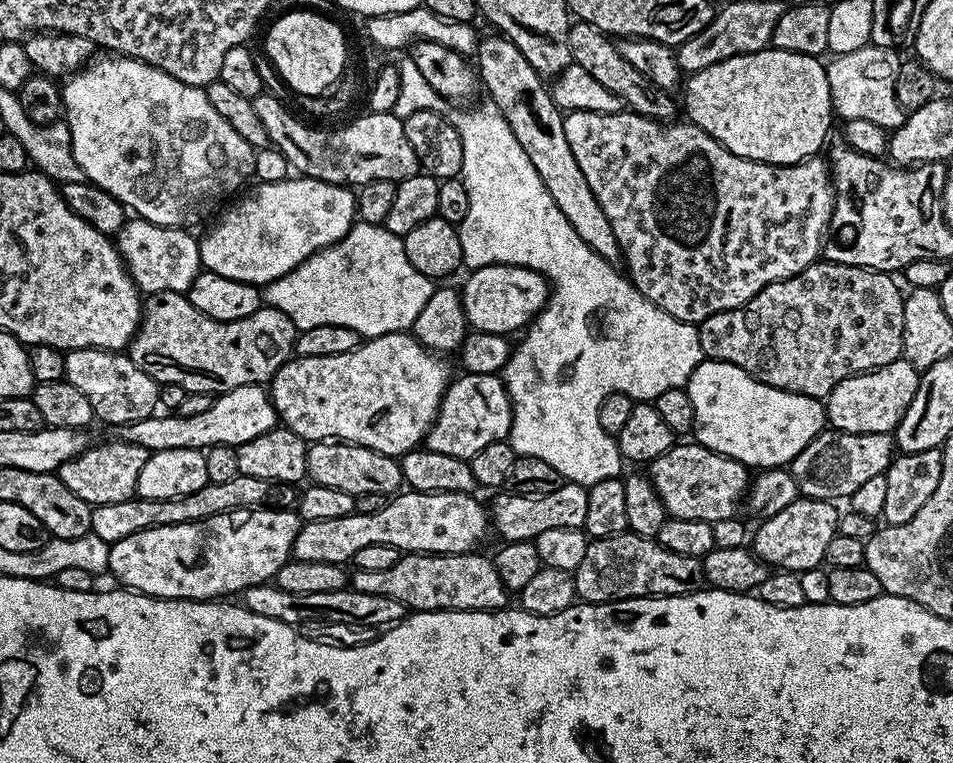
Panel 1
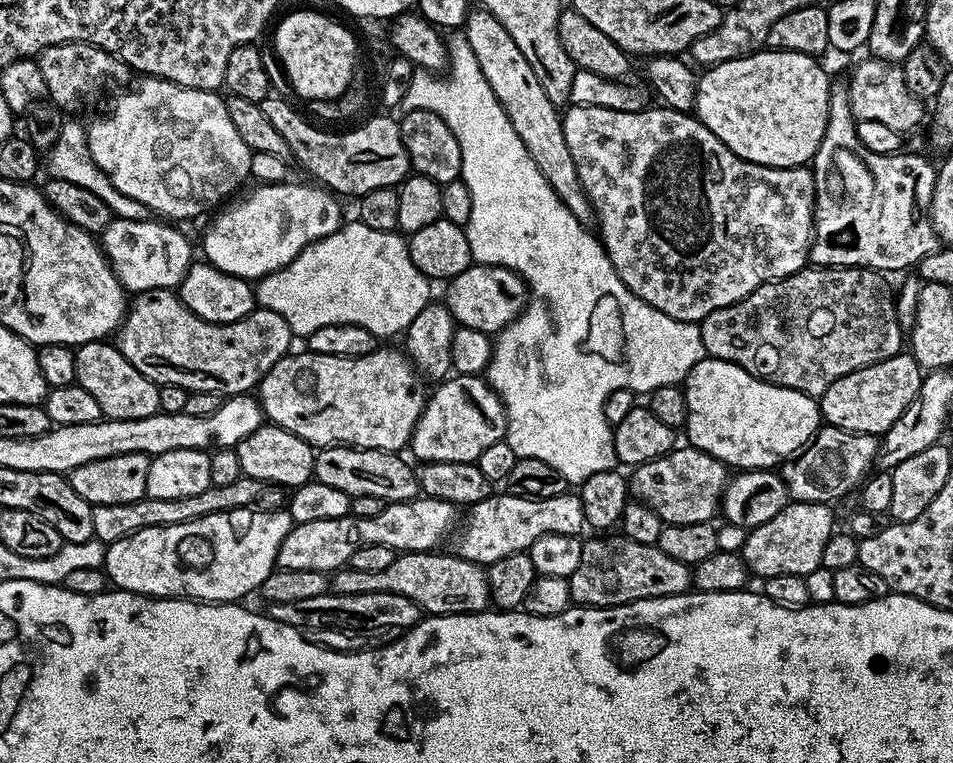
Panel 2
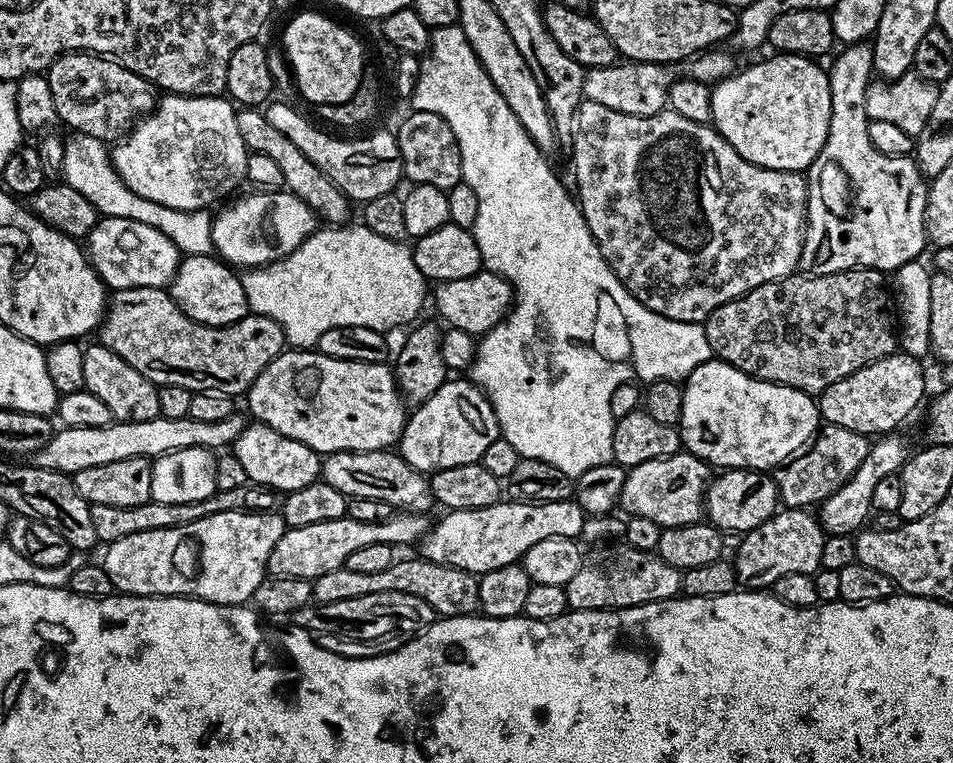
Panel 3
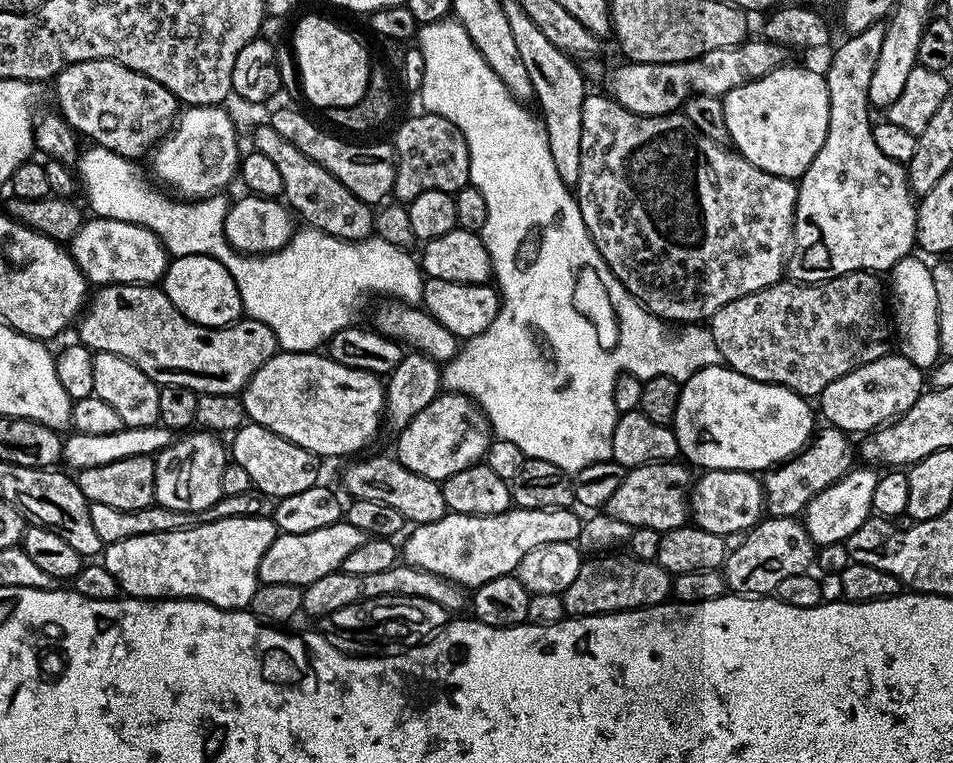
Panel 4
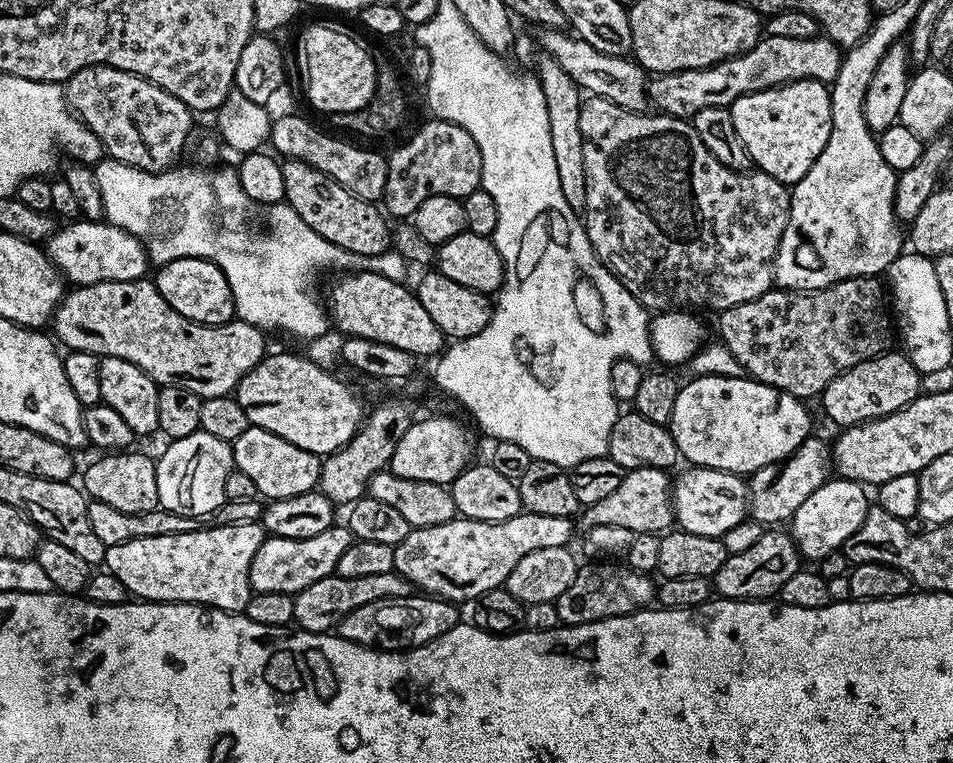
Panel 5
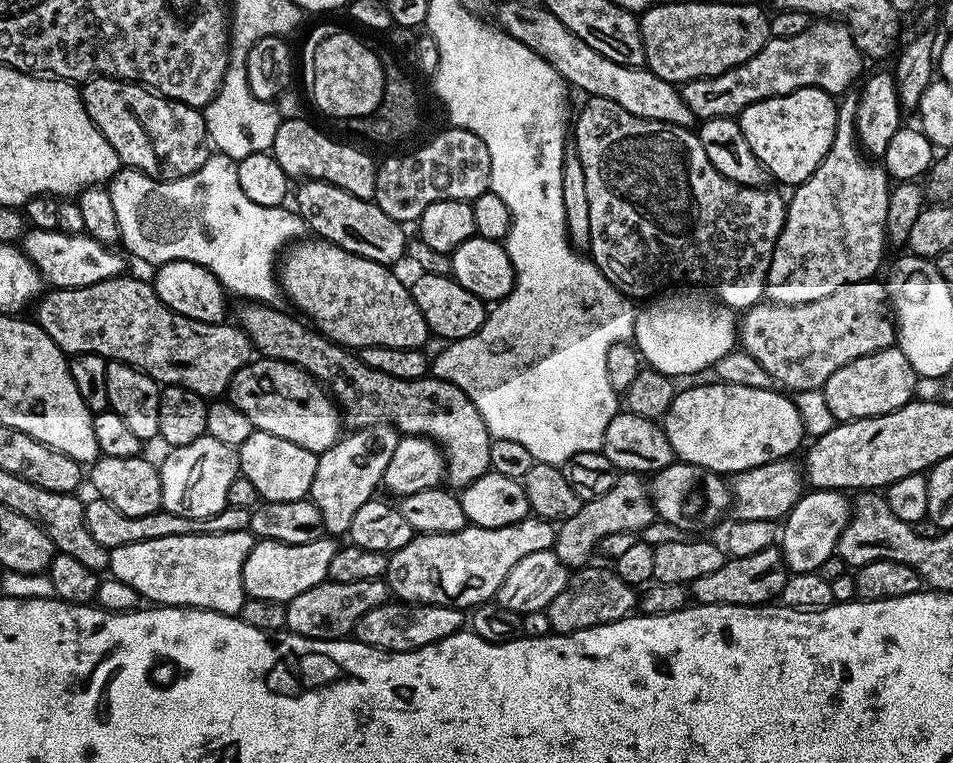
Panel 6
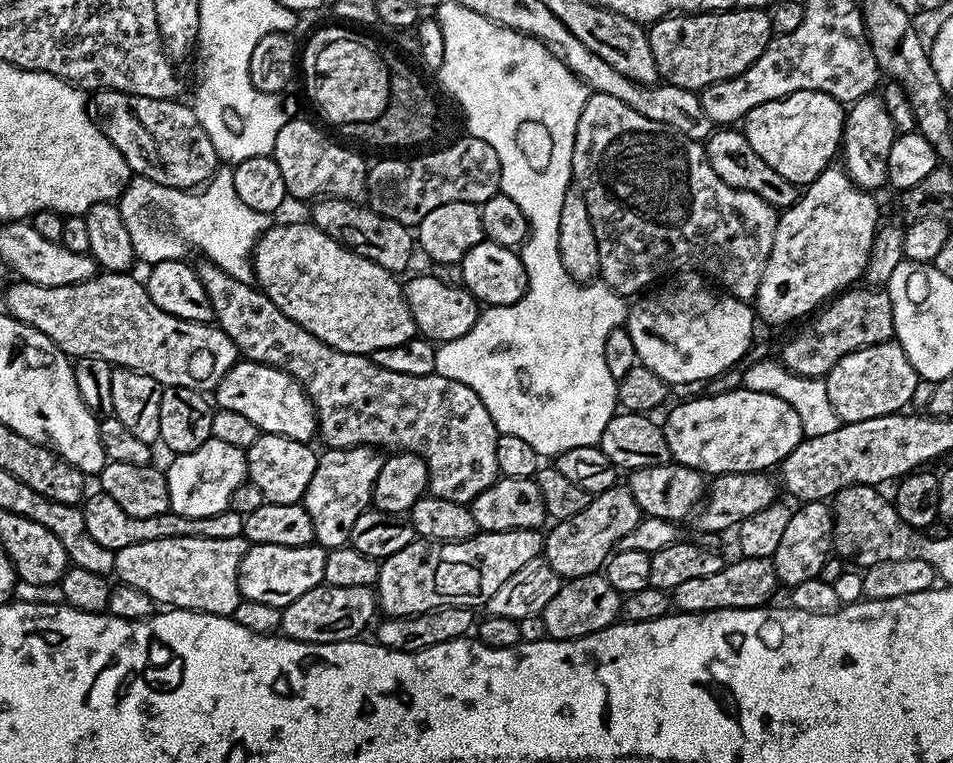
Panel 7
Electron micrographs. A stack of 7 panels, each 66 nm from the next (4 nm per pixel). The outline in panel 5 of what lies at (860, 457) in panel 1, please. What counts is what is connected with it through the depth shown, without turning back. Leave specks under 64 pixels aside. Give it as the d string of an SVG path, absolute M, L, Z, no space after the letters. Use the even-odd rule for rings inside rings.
M816 434L809 435L807 440L795 448L785 460L774 462L770 466L762 466L757 472L751 473L748 485L748 510L753 521L763 526L784 526L791 521L793 514L822 486L830 476L830 444L829 441L819 440Z

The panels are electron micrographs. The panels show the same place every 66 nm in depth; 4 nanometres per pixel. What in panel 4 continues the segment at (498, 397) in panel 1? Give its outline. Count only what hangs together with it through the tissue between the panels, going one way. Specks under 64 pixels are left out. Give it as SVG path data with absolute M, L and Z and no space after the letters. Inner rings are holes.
M445 391L398 433L394 456L402 466L406 466L406 470L414 470L414 474L422 474L422 478L442 482L481 463L487 457L488 446L493 439L492 426L481 408L477 408L469 396Z

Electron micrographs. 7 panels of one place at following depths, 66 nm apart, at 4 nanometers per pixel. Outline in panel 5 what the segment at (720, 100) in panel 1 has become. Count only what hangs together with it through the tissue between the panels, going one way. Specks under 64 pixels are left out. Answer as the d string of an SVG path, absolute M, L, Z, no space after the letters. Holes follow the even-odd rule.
M796 80L793 84L780 84L776 88L767 88L754 94L746 94L731 104L734 130L738 130L738 138L742 138L742 146L746 146L749 161L759 171L770 174L783 184L794 185L801 180L814 166L818 154L826 146L830 138L830 88L817 80Z

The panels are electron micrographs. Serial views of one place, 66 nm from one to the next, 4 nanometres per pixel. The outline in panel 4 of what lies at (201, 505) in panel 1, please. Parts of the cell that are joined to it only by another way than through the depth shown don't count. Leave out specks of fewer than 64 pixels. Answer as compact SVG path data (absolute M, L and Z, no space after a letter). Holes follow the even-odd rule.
M255 490L246 494L230 494L221 496L214 506L210 506L201 512L183 512L182 510L170 510L155 503L150 508L142 510L114 510L114 506L102 506L90 504L90 523L93 524L98 534L101 545L107 546L114 542L122 542L122 538L134 538L142 534L162 534L173 532L183 528L193 528L206 522L218 522L222 518L246 518L247 516L271 516L276 508L277 497L268 496L264 492Z

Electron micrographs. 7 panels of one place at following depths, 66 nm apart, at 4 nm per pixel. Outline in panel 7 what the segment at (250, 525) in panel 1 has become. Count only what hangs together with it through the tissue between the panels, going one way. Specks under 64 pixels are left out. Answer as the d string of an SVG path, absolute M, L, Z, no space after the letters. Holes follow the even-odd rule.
M243 536L238 538L158 538L154 542L138 542L138 546L126 546L116 551L115 579L137 590L150 594L157 605L168 608L189 608L191 612L209 612L215 616L231 616L242 599L238 586L238 566L250 545Z

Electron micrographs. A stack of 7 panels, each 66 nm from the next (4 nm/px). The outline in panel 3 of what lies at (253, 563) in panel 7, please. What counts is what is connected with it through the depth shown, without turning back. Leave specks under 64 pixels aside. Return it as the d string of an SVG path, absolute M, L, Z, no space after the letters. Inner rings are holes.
M397 511L385 520L383 524L374 522L358 522L347 516L334 518L330 522L314 522L314 526L285 527L282 538L270 550L267 575L282 578L306 578L317 580L322 574L330 570L344 567L346 558L354 554L362 546L371 546L373 542L386 542L393 546L412 544L423 541L424 533L430 527L429 517L423 512Z

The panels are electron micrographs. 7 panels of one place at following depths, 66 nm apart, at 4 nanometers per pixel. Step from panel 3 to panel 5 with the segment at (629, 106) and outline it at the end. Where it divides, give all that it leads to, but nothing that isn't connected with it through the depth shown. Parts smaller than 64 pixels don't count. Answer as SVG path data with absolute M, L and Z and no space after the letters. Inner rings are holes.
M823 34L814 38L774 38L765 35L746 54L718 62L709 68L682 70L656 74L647 81L646 96L657 113L691 118L698 110L710 106L728 108L746 94L776 88L780 84L793 84L796 80L817 80L831 85L840 69L841 45Z

